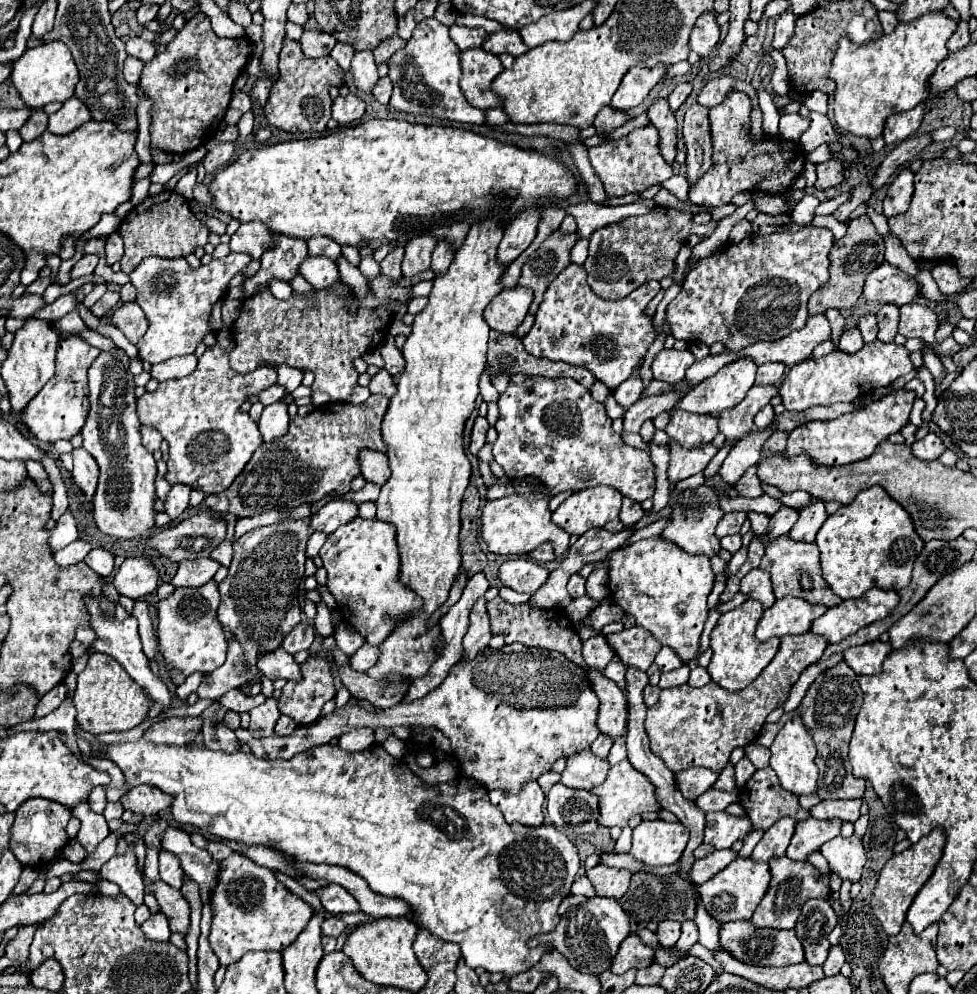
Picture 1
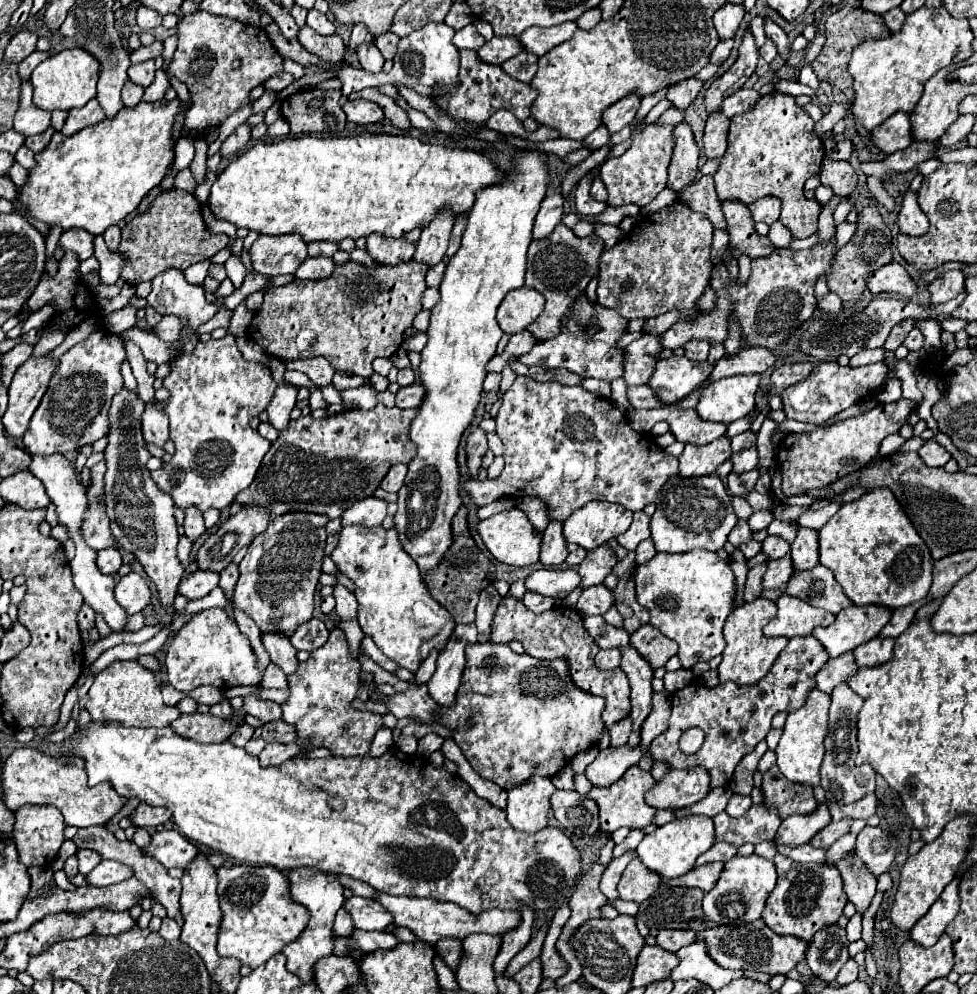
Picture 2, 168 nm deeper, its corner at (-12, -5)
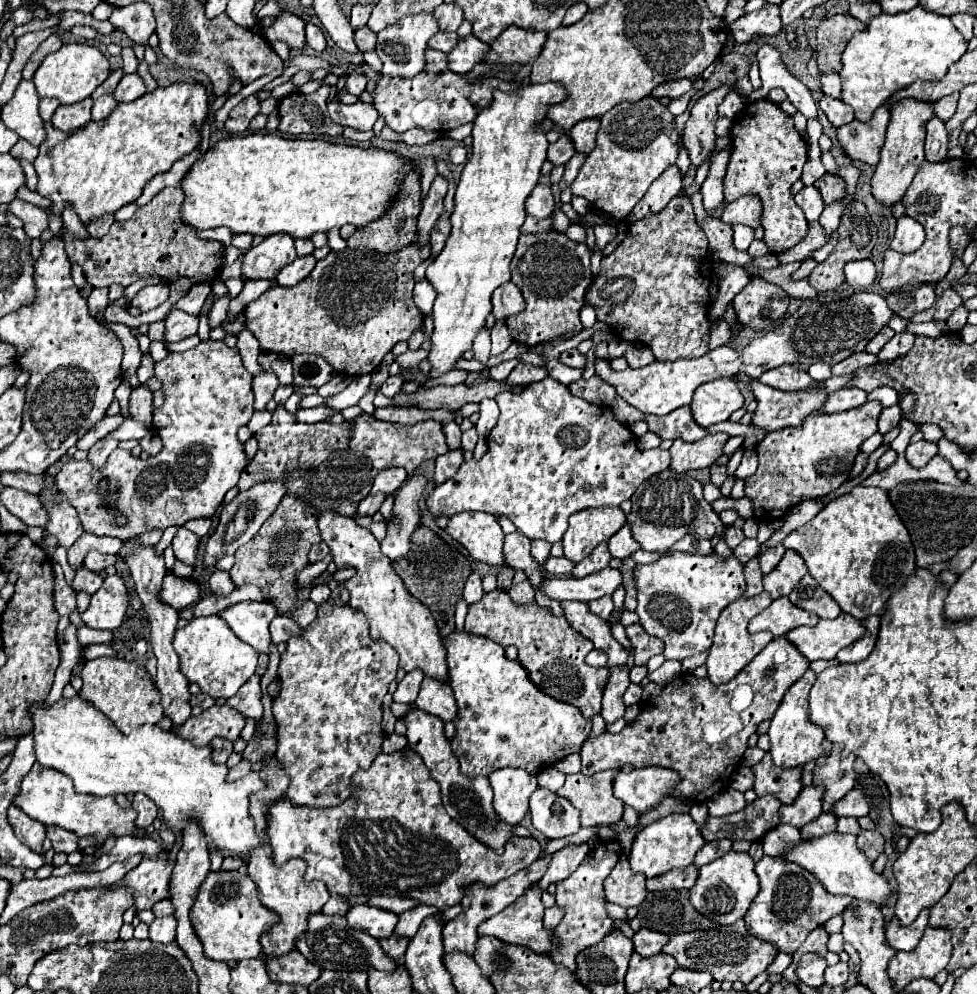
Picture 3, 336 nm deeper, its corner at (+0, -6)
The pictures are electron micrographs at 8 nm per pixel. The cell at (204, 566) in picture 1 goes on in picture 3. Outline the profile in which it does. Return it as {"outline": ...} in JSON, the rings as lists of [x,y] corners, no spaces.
{"outline":[[[169,572],[161,586],[161,598],[175,610],[183,610],[199,600],[199,584],[193,578],[179,578]]]}

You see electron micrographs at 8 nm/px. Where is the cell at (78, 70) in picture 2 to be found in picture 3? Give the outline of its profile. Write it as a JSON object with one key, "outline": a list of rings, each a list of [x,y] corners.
{"outline":[[[63,44],[57,52],[49,54],[33,76],[33,84],[41,98],[57,98],[59,104],[75,104],[93,94],[93,90],[109,76],[107,58],[87,44]]]}

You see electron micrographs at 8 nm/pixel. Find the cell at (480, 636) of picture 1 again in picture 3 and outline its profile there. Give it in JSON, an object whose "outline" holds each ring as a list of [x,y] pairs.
{"outline":[[[473,572],[473,574],[469,576],[465,588],[463,588],[463,600],[465,600],[467,604],[475,604],[475,602],[481,600],[483,594],[485,594],[485,592],[483,592],[483,586],[481,586],[481,576]]]}

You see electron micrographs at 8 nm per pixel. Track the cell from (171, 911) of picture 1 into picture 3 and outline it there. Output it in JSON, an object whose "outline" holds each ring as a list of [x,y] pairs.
{"outline":[[[47,826],[47,838],[53,842],[53,850],[55,852],[63,852],[63,854],[71,854],[71,852],[81,852],[79,848],[79,838],[63,828],[57,826]]]}

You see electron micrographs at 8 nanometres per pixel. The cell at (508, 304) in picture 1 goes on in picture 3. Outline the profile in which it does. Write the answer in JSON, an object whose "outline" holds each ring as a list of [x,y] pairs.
{"outline":[[[507,282],[503,286],[499,286],[493,292],[493,316],[499,322],[505,322],[509,316],[515,316],[517,312],[523,312],[525,308],[525,300],[523,294],[519,292],[519,288],[513,282]]]}

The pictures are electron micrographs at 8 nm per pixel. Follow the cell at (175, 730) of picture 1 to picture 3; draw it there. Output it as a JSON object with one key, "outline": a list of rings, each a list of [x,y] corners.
{"outline":[[[213,706],[203,710],[199,716],[191,716],[181,726],[175,726],[173,732],[183,740],[193,742],[195,746],[207,746],[213,738],[223,736],[235,740],[245,726],[245,716],[229,706]]]}

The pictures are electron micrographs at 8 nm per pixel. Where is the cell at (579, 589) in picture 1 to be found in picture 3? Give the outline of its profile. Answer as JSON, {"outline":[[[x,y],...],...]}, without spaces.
{"outline":[[[603,596],[599,600],[591,600],[591,602],[587,602],[587,606],[589,606],[589,612],[593,612],[595,616],[599,616],[603,620],[607,620],[611,616],[611,612],[613,612],[611,596]]]}

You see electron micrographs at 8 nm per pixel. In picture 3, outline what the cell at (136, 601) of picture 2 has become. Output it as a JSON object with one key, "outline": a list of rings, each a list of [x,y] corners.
{"outline":[[[115,574],[107,576],[103,586],[91,596],[89,608],[81,614],[81,620],[91,628],[115,630],[121,626],[129,608],[129,594],[125,582]]]}

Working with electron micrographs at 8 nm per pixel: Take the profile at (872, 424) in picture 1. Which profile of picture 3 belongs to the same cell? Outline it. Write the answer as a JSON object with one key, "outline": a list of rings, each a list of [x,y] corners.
{"outline":[[[865,402],[859,408],[839,414],[809,416],[801,428],[769,432],[765,440],[757,444],[757,472],[745,478],[745,494],[755,504],[755,520],[771,524],[773,520],[783,518],[785,512],[801,498],[819,498],[837,490],[849,478],[861,444],[877,432],[881,412],[881,402]]]}

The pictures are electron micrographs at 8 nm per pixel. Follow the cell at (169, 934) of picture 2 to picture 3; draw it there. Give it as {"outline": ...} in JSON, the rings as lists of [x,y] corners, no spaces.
{"outline":[[[163,916],[163,918],[155,918],[153,924],[149,926],[149,938],[153,942],[173,942],[175,940],[175,928],[177,928],[177,920],[173,916]]]}

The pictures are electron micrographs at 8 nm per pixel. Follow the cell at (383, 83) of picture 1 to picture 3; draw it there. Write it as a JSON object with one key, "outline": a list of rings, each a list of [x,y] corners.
{"outline":[[[351,72],[347,78],[347,84],[345,84],[349,94],[357,94],[357,96],[365,92],[365,86],[367,86],[367,78],[361,72]]]}

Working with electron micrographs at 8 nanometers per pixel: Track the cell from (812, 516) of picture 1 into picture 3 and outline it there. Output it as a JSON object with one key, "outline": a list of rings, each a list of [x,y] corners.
{"outline":[[[789,548],[781,558],[781,564],[763,578],[765,592],[769,592],[773,600],[787,596],[805,574],[807,574],[807,566],[803,564],[803,558],[797,552],[791,552]]]}

